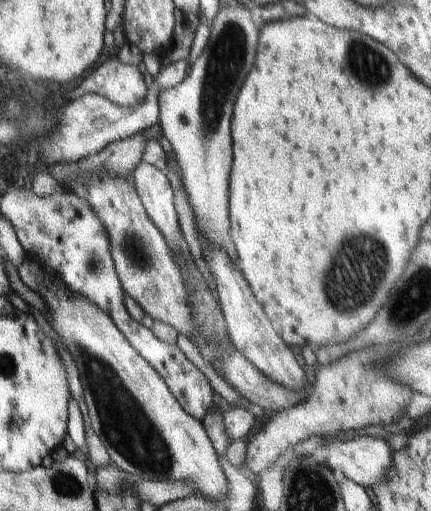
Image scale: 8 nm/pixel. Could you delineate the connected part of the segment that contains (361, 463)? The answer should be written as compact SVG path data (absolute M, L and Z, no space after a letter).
M358 433L350 435L348 440L329 440L325 444L325 452L327 452L327 456L325 456L324 464L327 464L333 473L340 471L363 488L373 488L375 484L385 482L387 474L389 474L389 468L391 468L391 462L393 462L393 458L391 458L393 450L387 444L386 436L374 438Z

